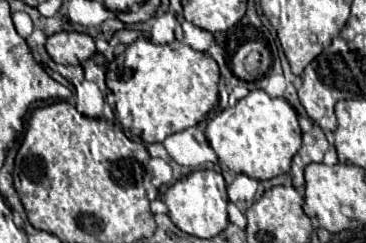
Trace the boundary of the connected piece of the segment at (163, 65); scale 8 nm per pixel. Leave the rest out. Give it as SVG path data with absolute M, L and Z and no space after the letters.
M139 37L107 69L107 87L115 95L116 118L123 129L129 129L131 135L143 139L145 143L161 143L165 137L203 121L207 113L219 103L218 83L219 67L215 59L207 53L191 49L177 39L167 45L155 45L149 39Z

